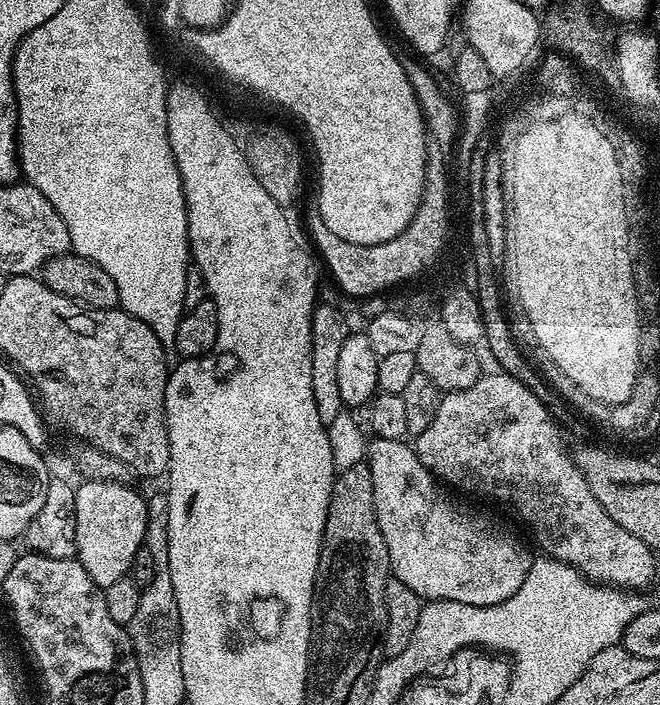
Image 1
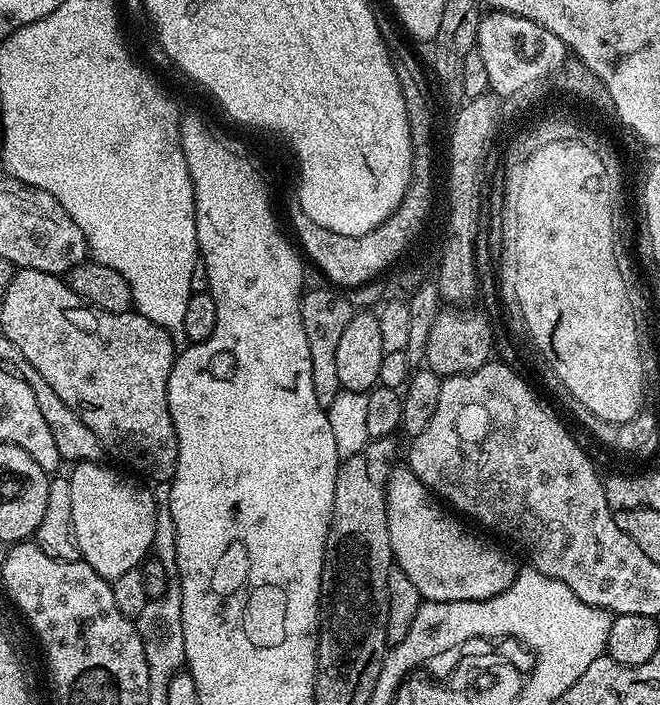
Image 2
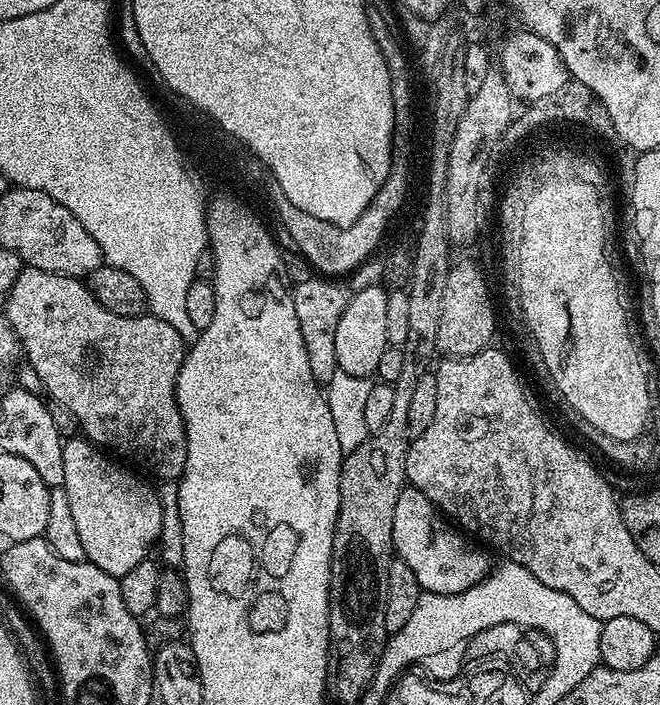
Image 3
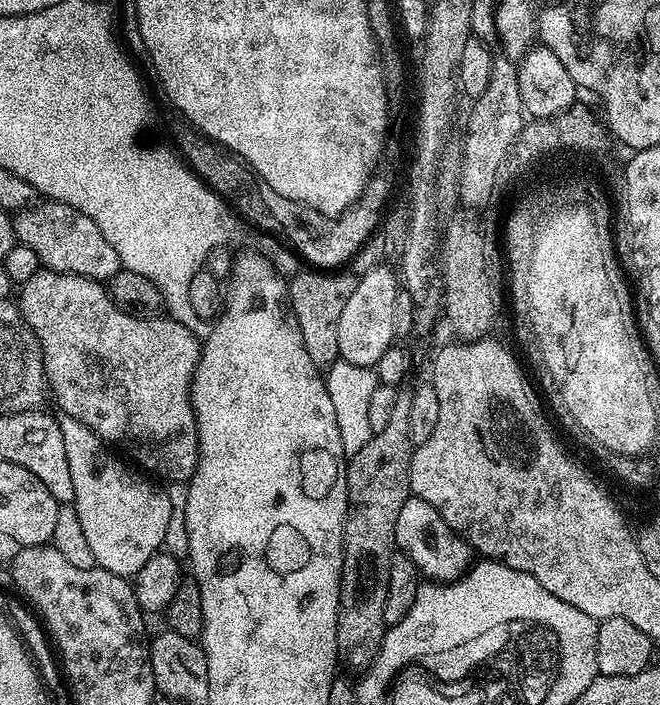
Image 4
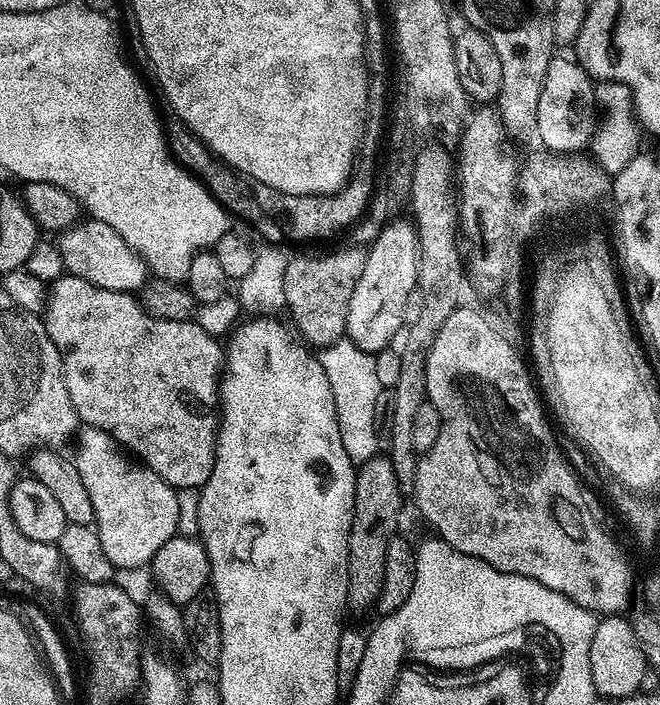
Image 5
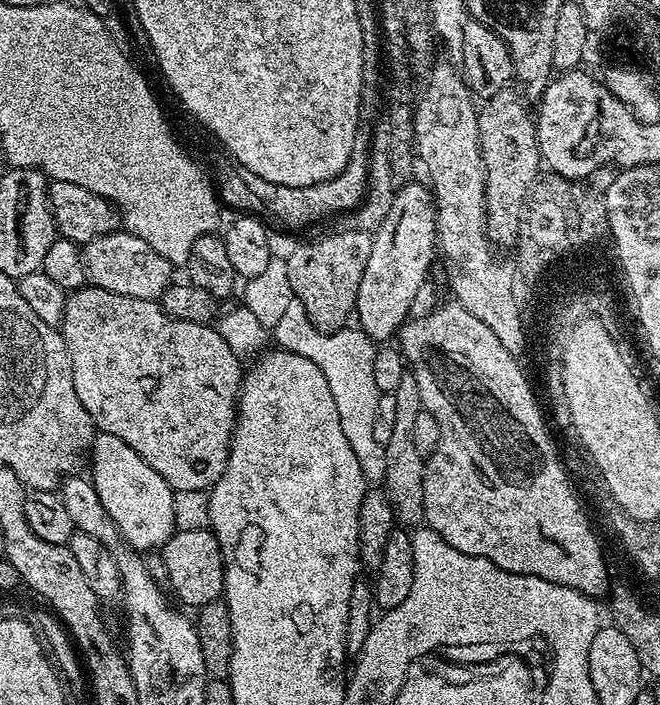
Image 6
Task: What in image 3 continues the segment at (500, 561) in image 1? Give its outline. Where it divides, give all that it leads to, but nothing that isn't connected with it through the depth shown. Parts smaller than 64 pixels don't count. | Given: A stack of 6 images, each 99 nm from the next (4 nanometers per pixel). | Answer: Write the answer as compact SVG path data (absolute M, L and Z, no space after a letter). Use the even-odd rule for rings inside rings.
M405 486L398 494L392 530L395 555L406 562L410 570L414 570L423 591L462 594L475 584L481 584L493 571L494 564L488 561L487 554L483 552L485 549L473 543L463 531L446 522L440 509L430 502L430 498L426 498L426 494L414 487Z

